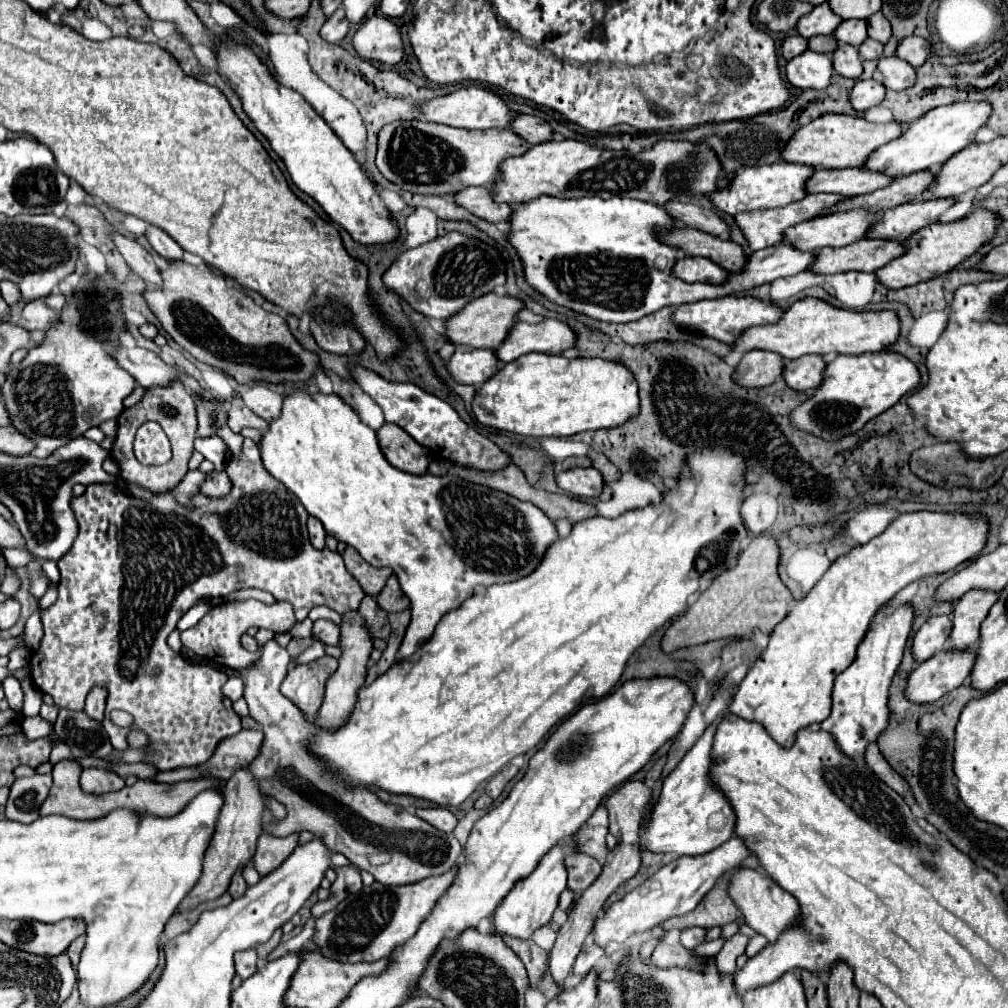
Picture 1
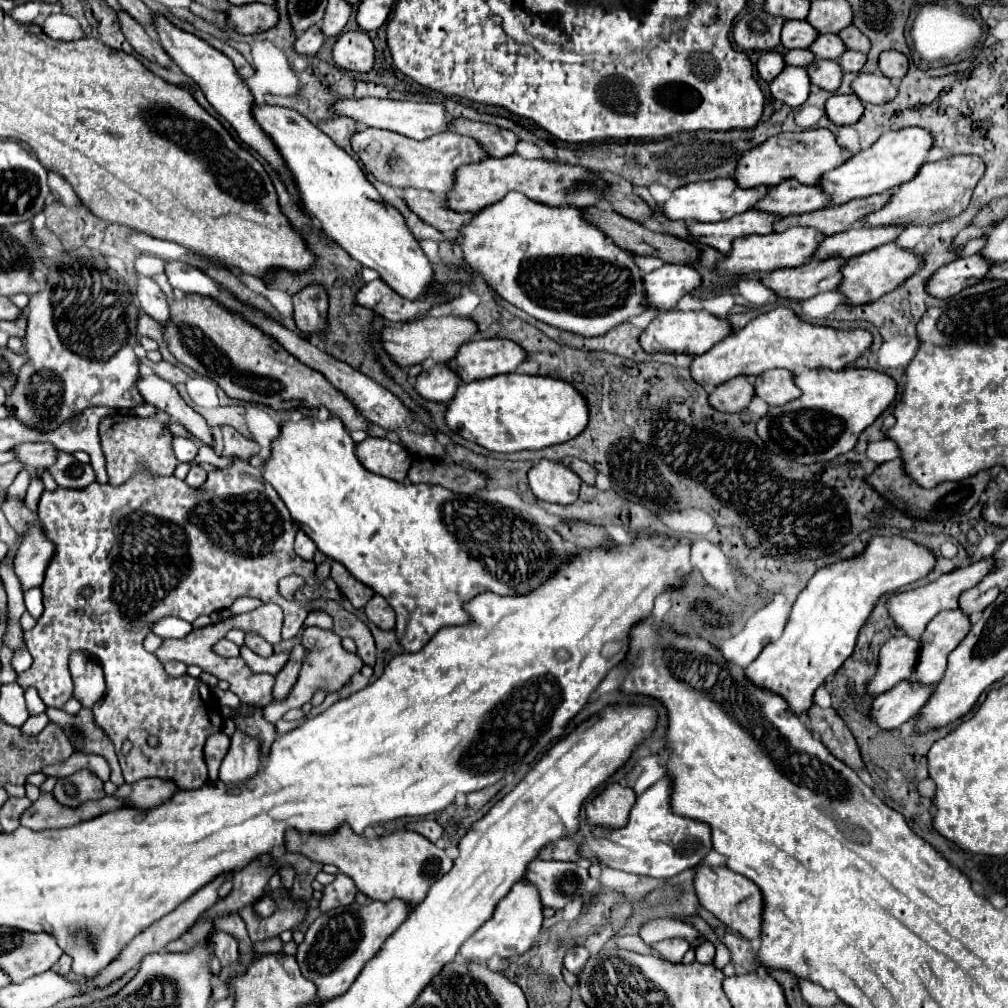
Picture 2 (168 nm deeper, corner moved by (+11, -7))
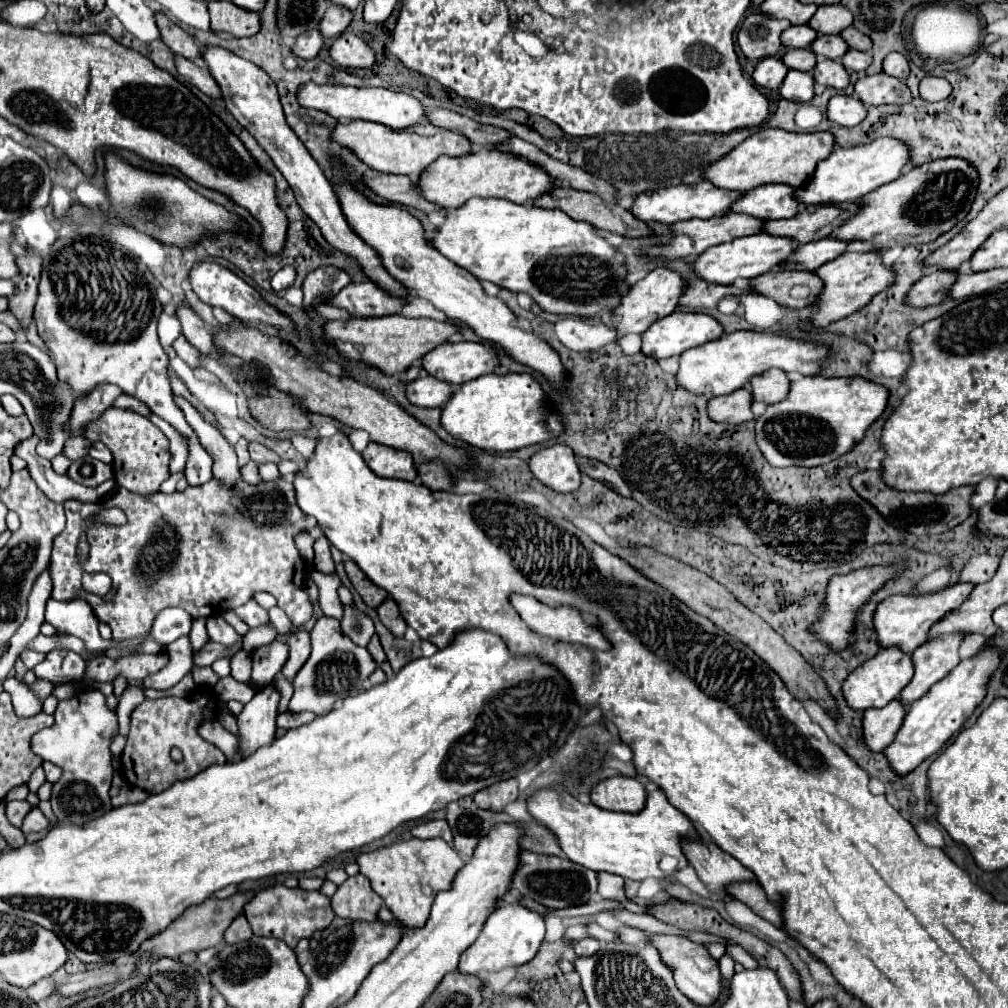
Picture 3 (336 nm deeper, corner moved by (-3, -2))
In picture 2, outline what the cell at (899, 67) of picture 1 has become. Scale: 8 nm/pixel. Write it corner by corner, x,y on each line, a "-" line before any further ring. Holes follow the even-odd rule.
858,73
852,81
852,93
856,93
862,103
884,105
896,97
898,89
882,73

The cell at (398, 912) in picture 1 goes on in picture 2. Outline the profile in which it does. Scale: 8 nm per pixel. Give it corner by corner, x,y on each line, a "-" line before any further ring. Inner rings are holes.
392,899
388,903
368,901
368,905
364,907
352,903
348,907
338,907
318,917
306,931
306,937
298,945
296,955
302,975
318,989
314,1003
324,1005
330,999
346,993
366,961
370,961
380,951
386,937
390,937
402,925
408,913
410,907
404,901

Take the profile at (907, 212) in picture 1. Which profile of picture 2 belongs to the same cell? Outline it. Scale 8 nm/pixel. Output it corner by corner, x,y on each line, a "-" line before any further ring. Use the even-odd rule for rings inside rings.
852,227
848,231
824,237
820,241
820,247
816,249
816,255
812,255
812,259
814,261
824,261
832,257
848,259
852,255
860,255
884,243
890,243
900,233
902,233
902,227
876,227
876,229

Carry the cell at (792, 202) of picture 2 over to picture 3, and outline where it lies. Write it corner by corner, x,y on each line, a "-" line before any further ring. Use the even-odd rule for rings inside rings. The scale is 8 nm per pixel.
766,184
746,192
732,204
732,210
764,220
780,220
794,218
800,210
800,202
794,198
794,186

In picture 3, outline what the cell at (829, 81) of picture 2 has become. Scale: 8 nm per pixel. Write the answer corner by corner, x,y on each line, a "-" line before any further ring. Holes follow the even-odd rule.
818,60
818,64
814,66
814,80
818,84
824,86
832,86
836,90
844,90
850,86
850,74
848,70
842,66
842,62
836,60

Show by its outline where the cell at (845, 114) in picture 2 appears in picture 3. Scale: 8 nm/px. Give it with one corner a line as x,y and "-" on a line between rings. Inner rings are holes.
846,94
830,98
828,110
826,110
826,116
830,122
846,126
846,128
860,124
866,118
866,114
868,110
864,102
860,102
858,96
846,96

